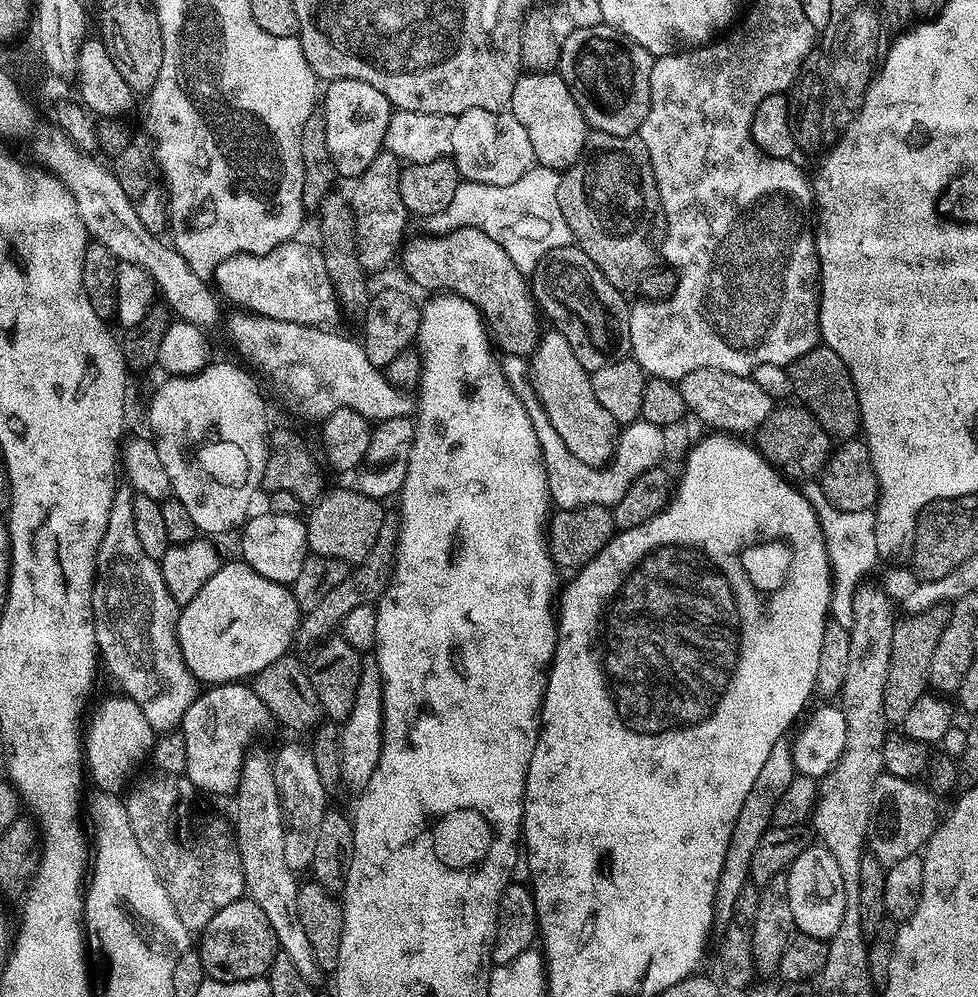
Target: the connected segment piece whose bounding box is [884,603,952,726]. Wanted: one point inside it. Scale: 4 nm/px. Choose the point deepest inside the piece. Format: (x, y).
(913, 641)

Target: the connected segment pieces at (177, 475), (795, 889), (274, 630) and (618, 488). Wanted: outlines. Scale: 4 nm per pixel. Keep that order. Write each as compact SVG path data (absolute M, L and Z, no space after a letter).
M209 362L200 372L194 373L192 376L173 376L165 380L165 384L153 394L152 401L148 404L148 424L152 427L150 436L158 450L158 458L162 458L162 467L166 469L166 475L170 477L172 496L178 502L182 502L182 506L186 506L186 514L190 514L190 518L194 518L194 526L201 533L228 532L231 528L236 527L239 529L249 519L248 507L251 506L256 491L258 493L261 491L262 474L266 470L270 424L267 424L268 416L264 413L264 400L260 397L255 382L236 364Z
M805 846L802 854L794 858L787 870L790 914L794 914L796 928L803 935L827 942L834 934L838 934L838 926L842 926L842 914L846 910L846 890L842 886L838 862L834 862L834 854L830 854L830 850L823 846L815 847Z
M239 558L229 564L221 563L213 577L201 587L188 605L180 608L176 623L176 637L180 643L182 658L193 679L204 686L235 684L247 681L265 671L276 659L289 655L292 639L298 636L302 613L287 584L270 582L262 578L250 565Z
M504 356L502 369L506 382L526 410L534 434L538 438L538 446L542 450L544 459L548 495L557 509L581 508L591 504L614 505L618 502L618 498L622 498L622 494L626 494L626 490L630 490L634 478L638 478L646 470L657 467L665 459L663 428L639 419L627 425L619 433L616 450L607 464L595 468L586 462L578 462L578 458L574 458L574 454L566 450L566 442L558 438L558 430L550 426L550 418L546 418L546 410L542 410L534 394L529 361L522 356Z

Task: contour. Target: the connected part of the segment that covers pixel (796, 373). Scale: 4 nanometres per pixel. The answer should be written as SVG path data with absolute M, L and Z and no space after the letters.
M817 346L802 354L793 364L787 365L788 377L792 383L792 391L795 399L826 430L826 434L833 441L843 442L854 440L861 435L860 407L858 406L858 394L854 390L854 382L850 378L850 370L834 350Z

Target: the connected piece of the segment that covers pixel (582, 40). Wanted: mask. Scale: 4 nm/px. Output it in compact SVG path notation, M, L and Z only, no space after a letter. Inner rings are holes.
M602 23L589 28L572 28L565 35L558 71L570 94L574 94L574 102L578 102L578 110L582 110L589 129L615 136L635 136L650 110L650 74L653 59L646 49L638 46L638 42L626 38L626 34L614 30L609 24Z

